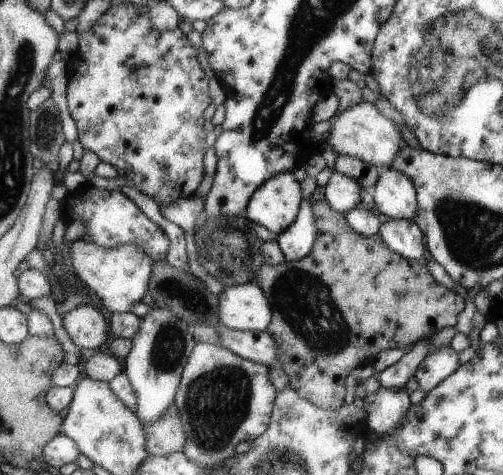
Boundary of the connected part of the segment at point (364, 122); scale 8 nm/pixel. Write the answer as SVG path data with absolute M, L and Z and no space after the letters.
M360 101L341 110L331 122L325 142L330 145L336 155L354 157L380 170L389 168L396 159L397 152L406 144L396 130L394 122L386 119L372 103L367 101Z

